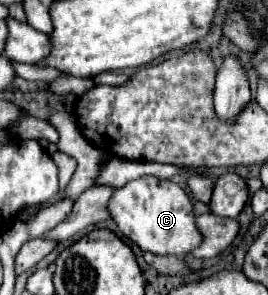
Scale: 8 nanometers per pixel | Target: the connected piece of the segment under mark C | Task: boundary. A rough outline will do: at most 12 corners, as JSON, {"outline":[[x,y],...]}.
{"outline":[[134,179],[108,209],[142,251],[186,257],[204,241],[174,181]]}

